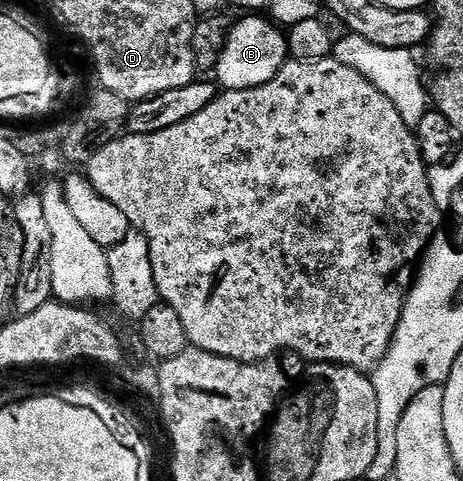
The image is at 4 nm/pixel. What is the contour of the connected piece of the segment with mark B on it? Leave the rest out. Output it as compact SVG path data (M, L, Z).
M243 16L228 33L227 43L213 71L223 90L252 90L261 84L269 84L289 60L287 34L274 21L259 17L263 16Z

